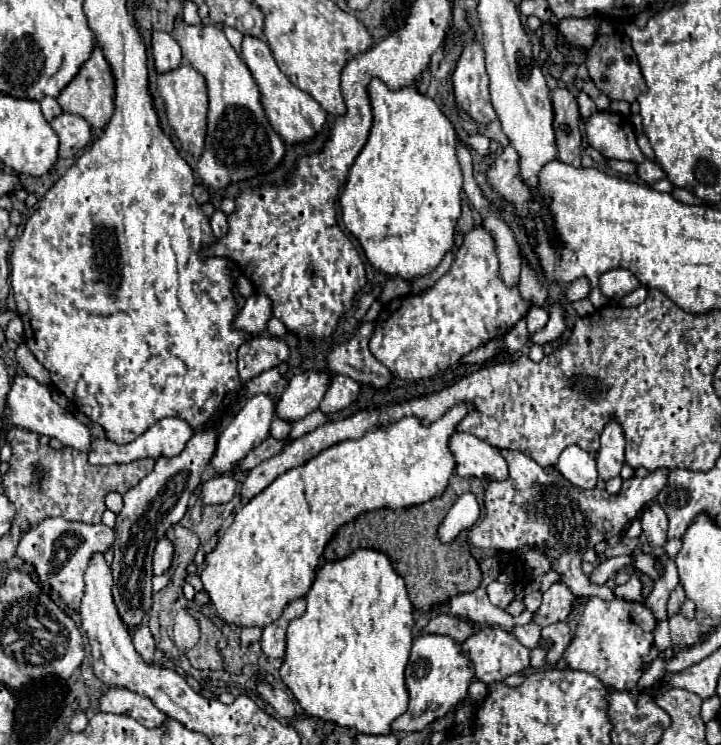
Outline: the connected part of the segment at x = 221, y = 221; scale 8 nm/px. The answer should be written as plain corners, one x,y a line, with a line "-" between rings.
216,210
216,212
212,214
212,218
210,218
210,228
212,228
212,232
214,232
216,238
220,238
220,236
224,236
224,232
228,232
228,222
226,222
226,220
228,220
226,214
220,212
220,210

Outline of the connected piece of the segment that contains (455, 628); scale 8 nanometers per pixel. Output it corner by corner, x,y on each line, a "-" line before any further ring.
438,614
434,618
430,618
430,622
424,626
426,634
444,634
454,638
456,642
464,642
474,630
472,624
468,624
466,620
460,620
456,616
448,616
448,614

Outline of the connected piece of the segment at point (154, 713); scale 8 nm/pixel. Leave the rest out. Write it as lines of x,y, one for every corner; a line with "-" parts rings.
110,688
100,698
100,710
112,712
112,714
128,714
146,728
158,728
164,726
168,716
160,712
150,698
140,696
128,688

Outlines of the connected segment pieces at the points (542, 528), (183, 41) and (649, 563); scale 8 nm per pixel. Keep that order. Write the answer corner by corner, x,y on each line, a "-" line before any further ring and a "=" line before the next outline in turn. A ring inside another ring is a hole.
500,450
500,454
508,464
508,478
502,482
488,480
484,492
486,516
480,524
466,530
470,546
514,554
522,554
532,548
552,548
558,552
558,560
552,562
552,570
564,576
564,584
576,596
598,596
602,600
616,598
608,586
592,584
586,580
588,576
578,572
578,554
584,554
590,546
596,546
614,534
622,534
640,510
668,484
670,470
658,468
648,472
648,476
624,480
620,494
610,496
606,490
580,490
572,486
554,466
540,466
520,450
=
176,18
172,36
180,44
182,56
204,76
208,86
208,134
198,162
202,182
210,188
224,188
230,182
240,182
252,178
252,174
276,168
284,158
284,144
264,116
260,90
248,66
230,46
222,28
214,24
190,26
182,18
=
640,552
638,554
633,553
635,555
633,557
632,564
627,569
637,569
643,573
648,574
652,580
658,580
658,572
654,568
654,560
652,556
648,553

